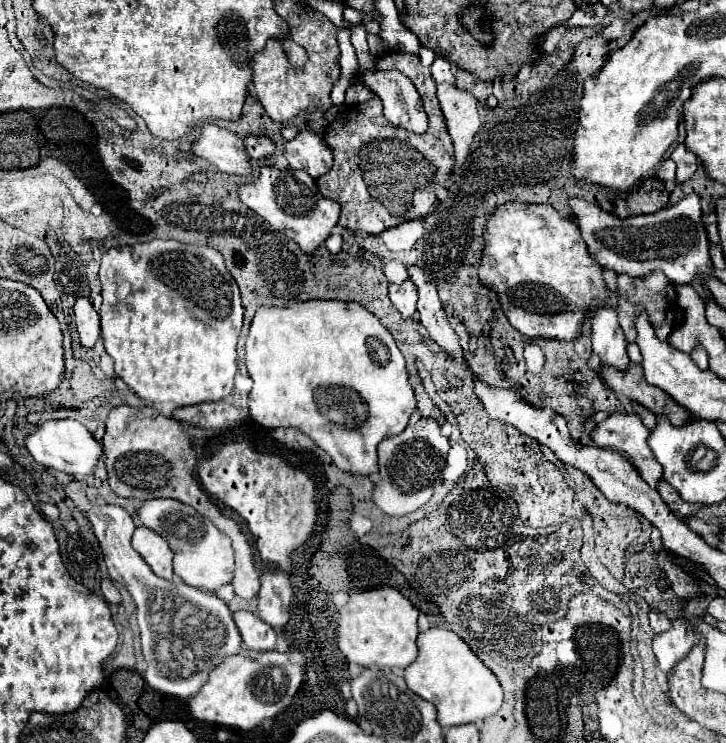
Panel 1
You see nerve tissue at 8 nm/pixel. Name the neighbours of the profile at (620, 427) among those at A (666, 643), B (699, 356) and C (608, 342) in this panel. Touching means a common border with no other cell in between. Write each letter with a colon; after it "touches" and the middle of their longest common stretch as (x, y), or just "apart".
A: apart
B: apart
C: apart

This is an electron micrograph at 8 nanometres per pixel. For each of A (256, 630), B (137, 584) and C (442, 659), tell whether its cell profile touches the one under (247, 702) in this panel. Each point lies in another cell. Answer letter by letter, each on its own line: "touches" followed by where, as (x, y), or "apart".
A: touches (259, 651)
B: touches (213, 669)
C: apart

